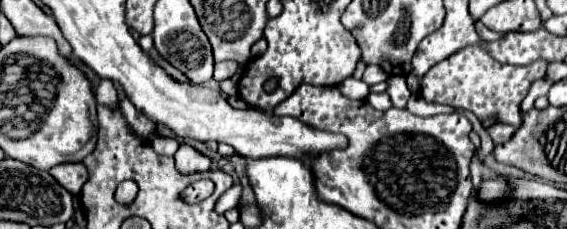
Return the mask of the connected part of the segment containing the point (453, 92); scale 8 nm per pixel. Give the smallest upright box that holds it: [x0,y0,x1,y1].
[421,44,547,126]

